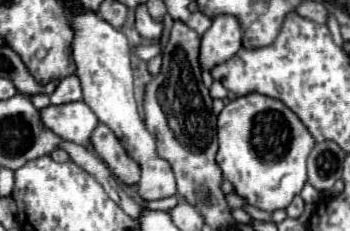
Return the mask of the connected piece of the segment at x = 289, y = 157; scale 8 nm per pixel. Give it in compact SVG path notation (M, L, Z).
M247 94L237 100L231 100L219 114L217 120L217 136L219 136L219 152L217 164L223 170L223 178L233 182L235 192L247 200L247 204L275 212L279 208L287 208L291 200L303 190L307 182L307 158L315 148L315 140L303 122L293 114L283 102L263 96L263 94Z

